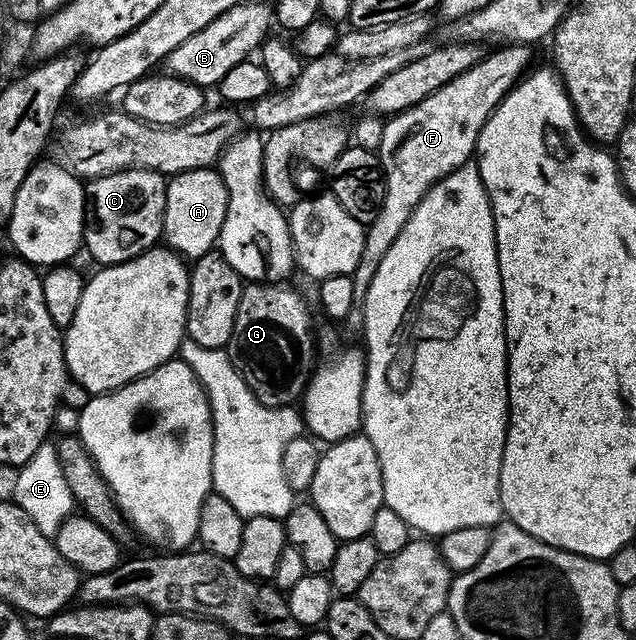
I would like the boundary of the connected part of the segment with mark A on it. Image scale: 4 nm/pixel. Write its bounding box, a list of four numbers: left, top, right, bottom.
[162,167,228,259]

